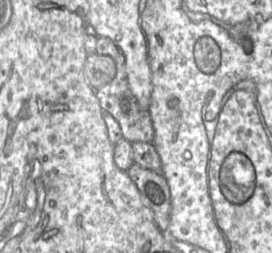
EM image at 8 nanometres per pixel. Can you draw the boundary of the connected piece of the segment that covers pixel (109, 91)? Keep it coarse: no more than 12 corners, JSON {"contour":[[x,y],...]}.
{"contour":[[97,38],[96,53],[112,58],[114,79],[96,90],[101,108],[118,122],[123,139],[152,143],[148,109],[129,88],[123,53]]}

